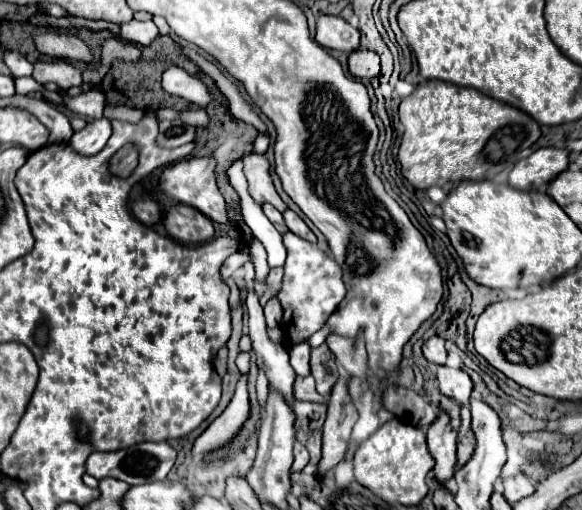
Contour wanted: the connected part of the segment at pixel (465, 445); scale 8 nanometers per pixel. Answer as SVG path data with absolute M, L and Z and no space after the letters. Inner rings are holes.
M461 407L461 429L459 429L459 439L457 439L457 467L461 469L475 451L475 435L471 431L471 413L469 407Z

